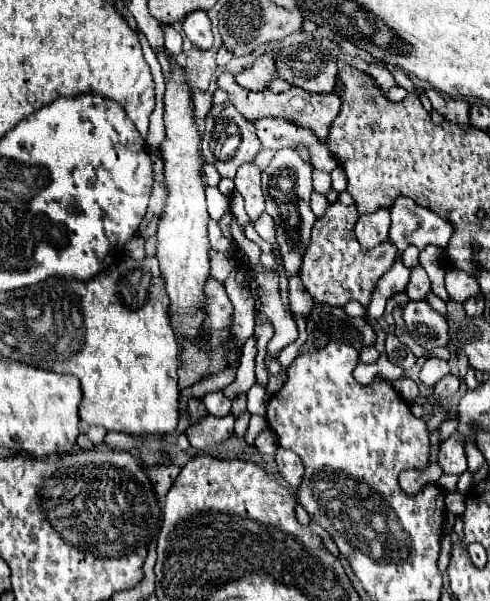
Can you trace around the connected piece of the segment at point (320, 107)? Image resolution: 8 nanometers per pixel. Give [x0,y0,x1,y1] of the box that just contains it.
[217,73,341,141]

